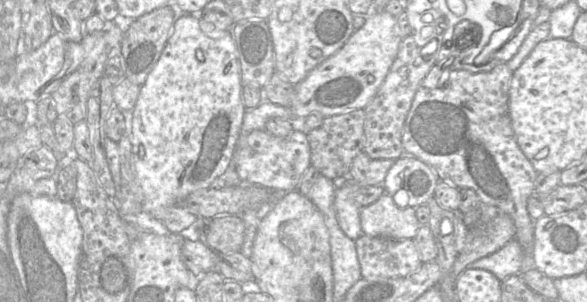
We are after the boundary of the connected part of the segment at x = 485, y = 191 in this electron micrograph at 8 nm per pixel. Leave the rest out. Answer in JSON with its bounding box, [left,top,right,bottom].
[402,63,538,269]

